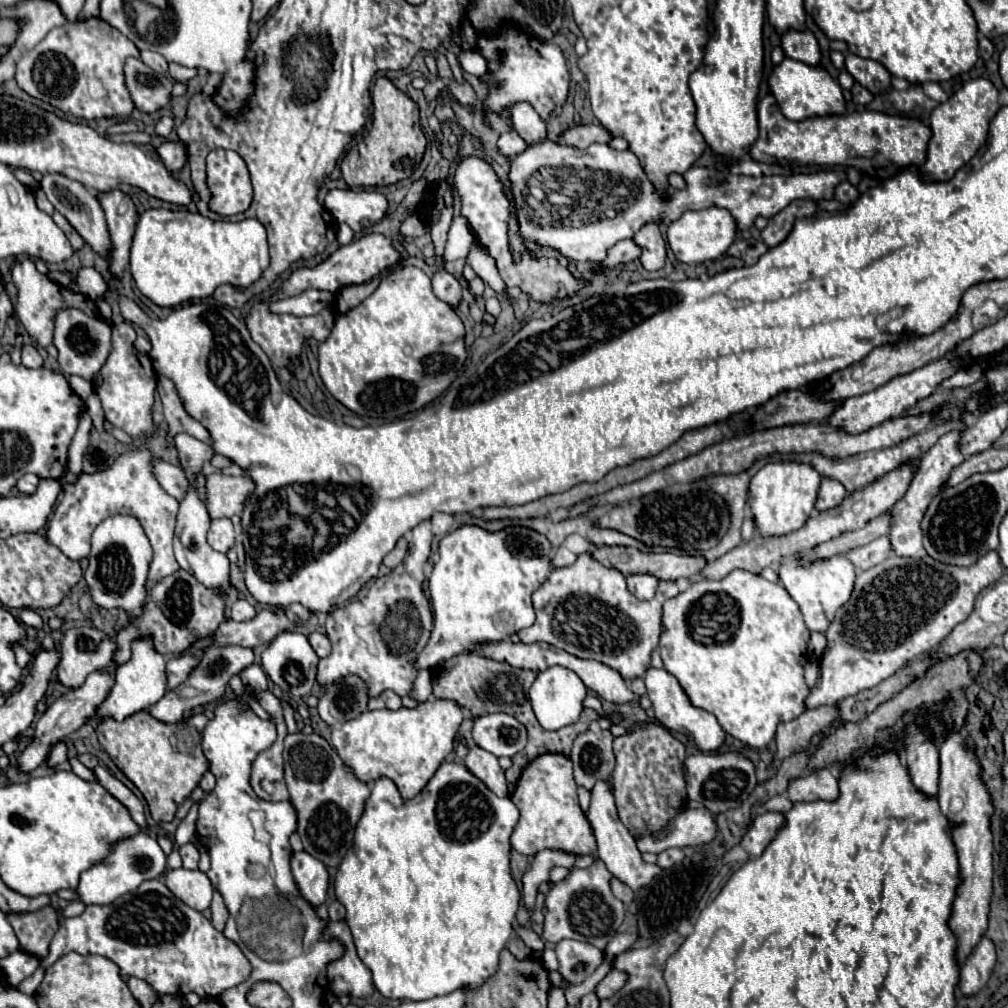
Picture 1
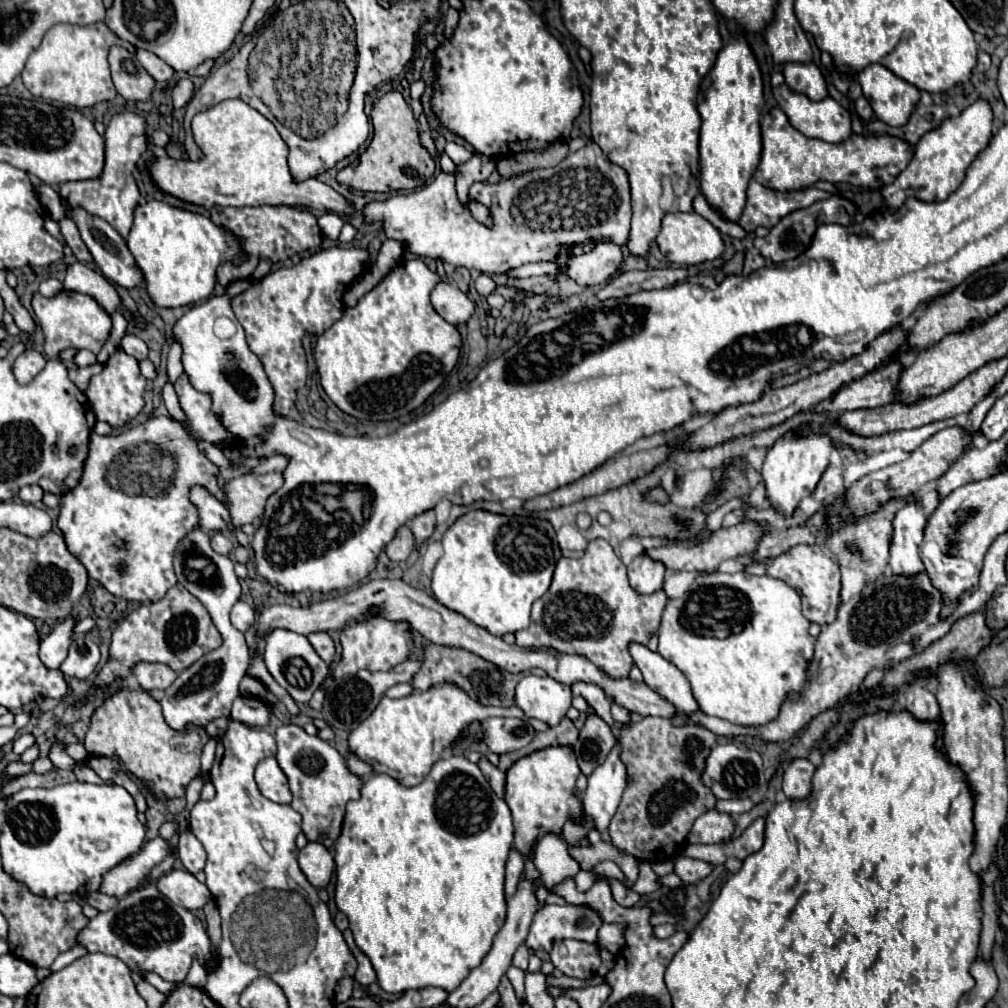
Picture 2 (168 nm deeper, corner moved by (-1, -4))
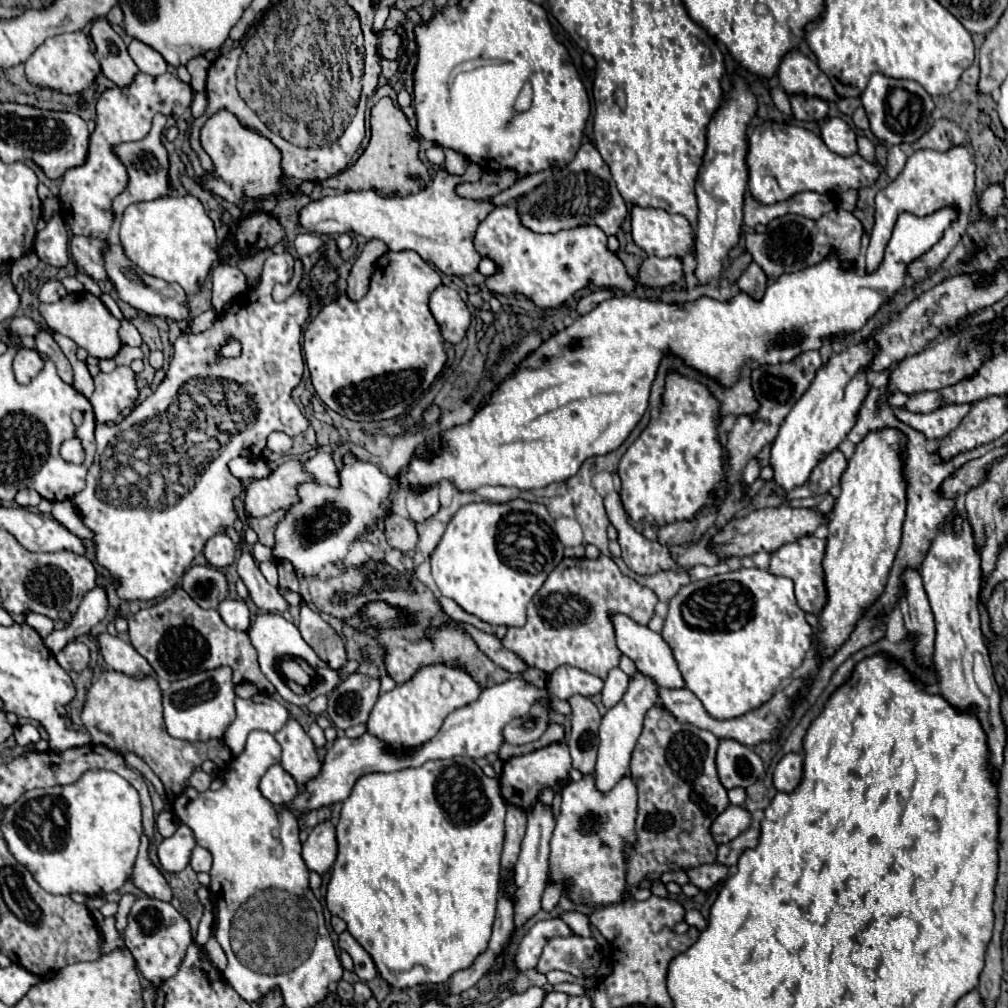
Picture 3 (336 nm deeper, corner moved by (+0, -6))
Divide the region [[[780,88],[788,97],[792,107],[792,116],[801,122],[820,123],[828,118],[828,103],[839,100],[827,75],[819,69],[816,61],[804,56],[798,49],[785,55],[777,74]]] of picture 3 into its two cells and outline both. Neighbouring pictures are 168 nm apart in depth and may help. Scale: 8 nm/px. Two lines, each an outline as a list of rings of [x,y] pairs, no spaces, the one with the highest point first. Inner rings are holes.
[[[798,49],[785,55],[777,74],[780,88],[788,97],[804,93],[806,97],[819,97],[827,103],[839,100],[827,75],[819,69],[816,61],[804,56]]]
[[[804,93],[790,97],[792,116],[801,122],[820,123],[828,118],[828,103],[819,97],[808,98]]]

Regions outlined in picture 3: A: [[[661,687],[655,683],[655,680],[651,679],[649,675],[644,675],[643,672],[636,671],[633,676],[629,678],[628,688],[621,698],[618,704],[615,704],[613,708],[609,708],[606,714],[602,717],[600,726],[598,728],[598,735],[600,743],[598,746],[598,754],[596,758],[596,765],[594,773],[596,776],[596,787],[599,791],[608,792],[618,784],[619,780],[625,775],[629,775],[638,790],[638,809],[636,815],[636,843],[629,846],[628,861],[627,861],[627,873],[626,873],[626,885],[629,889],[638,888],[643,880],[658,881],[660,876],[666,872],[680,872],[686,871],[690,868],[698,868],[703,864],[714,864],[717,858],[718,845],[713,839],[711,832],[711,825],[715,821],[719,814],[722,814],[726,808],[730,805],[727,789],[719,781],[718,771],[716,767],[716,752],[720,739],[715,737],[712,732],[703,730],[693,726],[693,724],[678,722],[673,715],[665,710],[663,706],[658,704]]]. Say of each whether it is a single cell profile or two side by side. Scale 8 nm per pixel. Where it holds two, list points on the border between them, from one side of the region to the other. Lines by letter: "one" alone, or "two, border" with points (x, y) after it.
A: two, border (657, 703), (646, 712), (643, 718), (642, 729), (631, 752), (629, 774)

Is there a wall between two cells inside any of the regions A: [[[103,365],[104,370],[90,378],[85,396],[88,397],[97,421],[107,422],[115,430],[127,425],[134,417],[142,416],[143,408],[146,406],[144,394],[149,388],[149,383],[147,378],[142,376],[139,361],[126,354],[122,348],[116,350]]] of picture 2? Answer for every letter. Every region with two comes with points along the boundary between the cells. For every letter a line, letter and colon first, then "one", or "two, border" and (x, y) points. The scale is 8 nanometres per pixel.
A: one

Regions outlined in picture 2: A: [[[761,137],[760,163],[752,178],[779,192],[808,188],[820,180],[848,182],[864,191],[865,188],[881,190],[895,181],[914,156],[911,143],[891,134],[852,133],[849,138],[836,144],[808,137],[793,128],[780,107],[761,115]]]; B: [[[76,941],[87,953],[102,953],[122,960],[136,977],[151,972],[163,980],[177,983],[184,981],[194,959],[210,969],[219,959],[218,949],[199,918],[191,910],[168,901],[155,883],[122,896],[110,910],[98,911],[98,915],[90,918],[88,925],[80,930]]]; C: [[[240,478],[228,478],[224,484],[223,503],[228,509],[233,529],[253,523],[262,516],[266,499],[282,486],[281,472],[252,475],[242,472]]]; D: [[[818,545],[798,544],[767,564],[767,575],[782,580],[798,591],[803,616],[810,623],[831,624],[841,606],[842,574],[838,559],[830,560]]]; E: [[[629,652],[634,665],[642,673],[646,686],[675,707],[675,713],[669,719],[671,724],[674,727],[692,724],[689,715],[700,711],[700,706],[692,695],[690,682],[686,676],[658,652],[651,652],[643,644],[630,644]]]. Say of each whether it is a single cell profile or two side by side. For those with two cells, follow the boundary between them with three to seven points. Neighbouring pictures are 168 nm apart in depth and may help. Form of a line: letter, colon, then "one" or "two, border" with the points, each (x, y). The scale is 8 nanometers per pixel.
A: one
B: one
C: one
D: one
E: one

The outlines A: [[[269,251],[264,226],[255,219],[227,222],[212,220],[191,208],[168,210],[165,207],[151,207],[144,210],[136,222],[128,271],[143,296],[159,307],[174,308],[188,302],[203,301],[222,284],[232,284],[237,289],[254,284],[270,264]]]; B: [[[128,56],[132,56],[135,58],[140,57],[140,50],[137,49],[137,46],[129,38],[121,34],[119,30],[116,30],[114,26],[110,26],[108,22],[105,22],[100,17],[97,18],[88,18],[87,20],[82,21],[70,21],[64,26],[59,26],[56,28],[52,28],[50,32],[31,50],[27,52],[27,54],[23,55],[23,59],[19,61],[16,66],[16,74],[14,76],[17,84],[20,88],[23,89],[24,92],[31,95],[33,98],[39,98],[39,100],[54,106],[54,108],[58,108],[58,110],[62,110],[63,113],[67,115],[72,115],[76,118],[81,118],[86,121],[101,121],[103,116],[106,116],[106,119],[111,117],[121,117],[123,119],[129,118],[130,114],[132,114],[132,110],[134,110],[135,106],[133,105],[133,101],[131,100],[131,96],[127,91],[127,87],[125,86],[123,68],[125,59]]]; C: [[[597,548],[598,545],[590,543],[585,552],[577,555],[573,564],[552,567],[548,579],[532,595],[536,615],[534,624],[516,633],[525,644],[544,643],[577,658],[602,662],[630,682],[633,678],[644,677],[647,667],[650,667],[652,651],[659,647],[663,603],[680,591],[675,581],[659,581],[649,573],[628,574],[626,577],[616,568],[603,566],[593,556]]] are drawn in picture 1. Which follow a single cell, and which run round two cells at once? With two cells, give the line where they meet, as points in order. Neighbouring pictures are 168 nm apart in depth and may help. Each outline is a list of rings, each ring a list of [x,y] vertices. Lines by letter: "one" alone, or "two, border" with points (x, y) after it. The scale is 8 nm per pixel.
A: one
B: one
C: two, border (626, 577), (626, 587), (638, 599), (651, 597), (655, 593), (659, 581)

